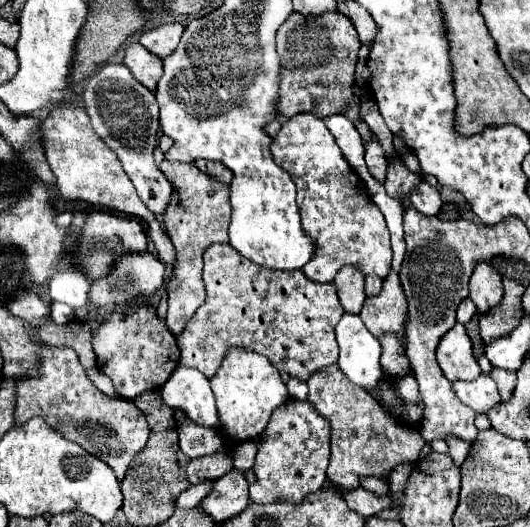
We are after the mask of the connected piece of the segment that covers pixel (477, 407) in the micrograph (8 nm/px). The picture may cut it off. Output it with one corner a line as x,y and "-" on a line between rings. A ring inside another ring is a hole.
484,354
478,359
478,364
481,368
479,377
475,381
471,381
471,383
465,383
465,381
453,383
453,389
455,389
457,397
465,405
469,405
473,411
487,413
497,403
501,403
501,397
499,397
499,391
497,391
495,381
491,379
493,365
491,365

